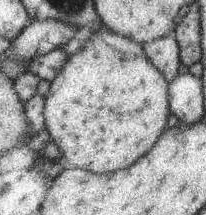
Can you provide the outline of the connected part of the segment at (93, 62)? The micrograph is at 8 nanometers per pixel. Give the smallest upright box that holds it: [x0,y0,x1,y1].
[44,29,172,173]

